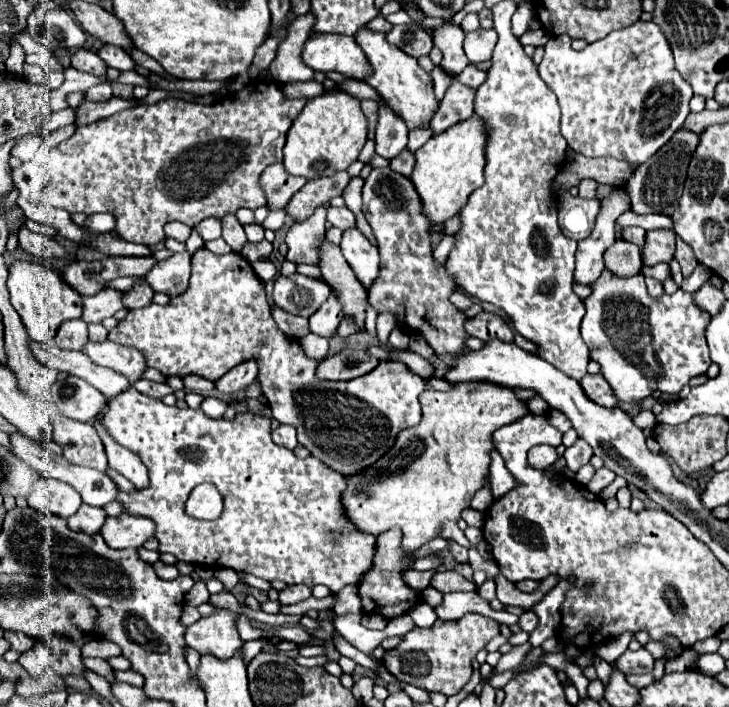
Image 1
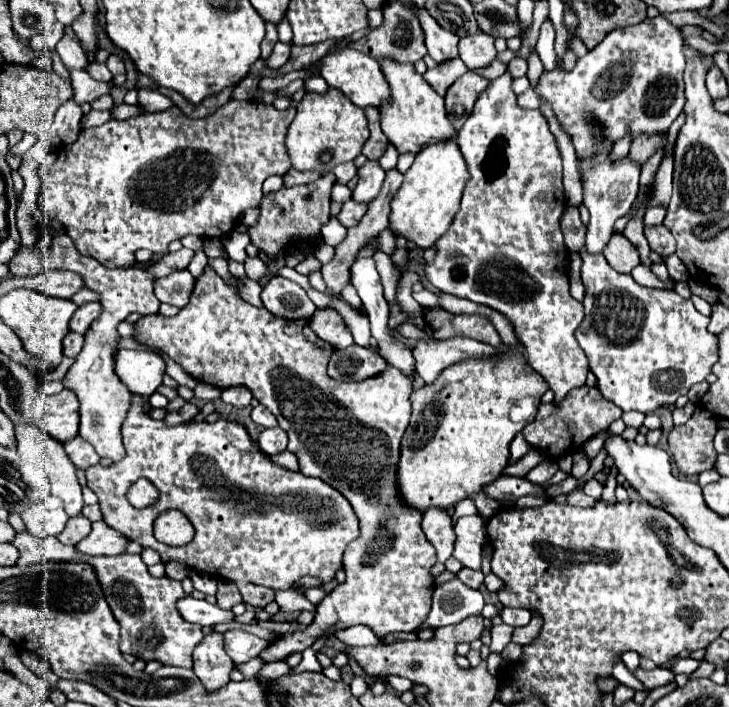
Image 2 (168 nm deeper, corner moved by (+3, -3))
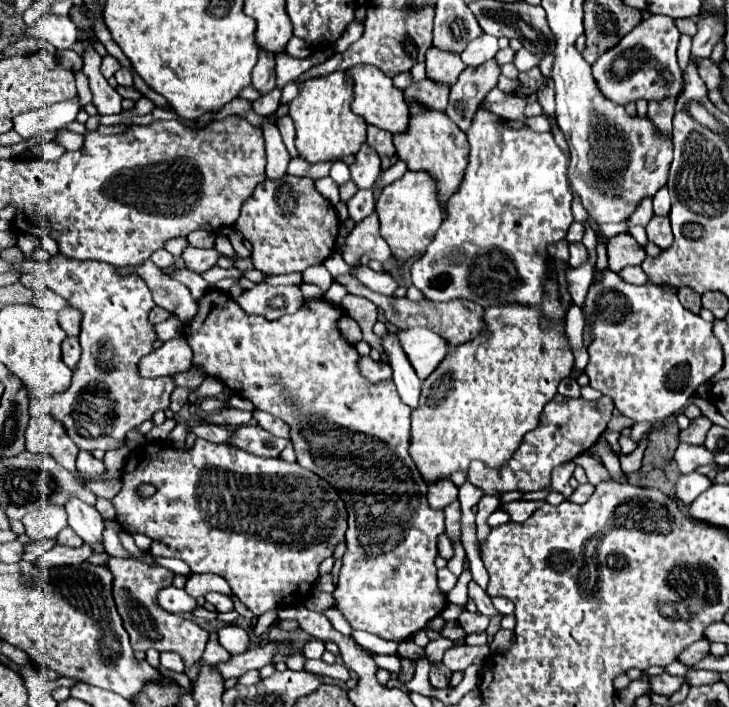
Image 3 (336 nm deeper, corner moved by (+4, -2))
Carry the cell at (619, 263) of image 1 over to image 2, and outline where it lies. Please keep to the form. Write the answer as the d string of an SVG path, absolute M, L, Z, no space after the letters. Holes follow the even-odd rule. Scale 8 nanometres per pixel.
M613 235L609 239L609 245L603 249L603 255L605 255L607 263L619 273L631 273L631 269L641 263L639 251L623 235Z

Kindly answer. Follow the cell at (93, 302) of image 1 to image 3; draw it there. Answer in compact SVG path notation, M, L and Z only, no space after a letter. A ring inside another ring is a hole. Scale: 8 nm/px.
M64 308L58 312L58 322L62 330L68 336L78 336L80 334L80 322L82 322L82 312L76 308Z

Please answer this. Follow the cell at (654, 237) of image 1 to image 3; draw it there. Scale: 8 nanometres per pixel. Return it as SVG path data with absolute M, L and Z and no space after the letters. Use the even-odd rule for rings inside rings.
M654 216L650 220L650 224L646 226L646 232L648 232L648 240L654 242L656 246L660 246L662 250L668 248L672 244L672 240L674 240L670 220L666 216Z

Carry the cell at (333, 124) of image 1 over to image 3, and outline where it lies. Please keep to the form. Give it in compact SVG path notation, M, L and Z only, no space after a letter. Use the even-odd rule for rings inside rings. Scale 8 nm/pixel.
M334 72L322 78L306 80L300 88L300 94L290 102L290 116L296 126L294 144L298 156L308 160L308 164L318 164L356 154L366 142L366 122L350 110L352 88L346 84L346 76L342 72Z

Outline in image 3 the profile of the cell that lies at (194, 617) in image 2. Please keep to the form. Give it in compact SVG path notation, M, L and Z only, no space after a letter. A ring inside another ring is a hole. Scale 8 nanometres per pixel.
M174 586L160 590L158 604L164 610L168 610L172 614L178 614L178 616L188 616L198 606L198 602L190 594L186 594L186 590L178 590Z

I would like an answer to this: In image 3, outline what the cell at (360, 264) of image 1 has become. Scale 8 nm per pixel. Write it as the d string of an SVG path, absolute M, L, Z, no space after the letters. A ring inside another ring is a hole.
M386 332L382 336L382 348L388 358L388 364L394 372L394 384L398 388L398 394L402 402L406 402L410 408L418 408L420 398L420 378L416 376L416 370L412 368L406 352L400 346L400 340L394 332Z

